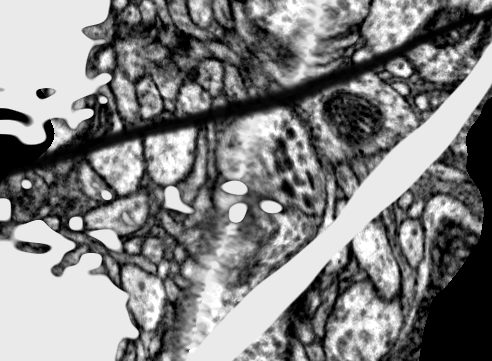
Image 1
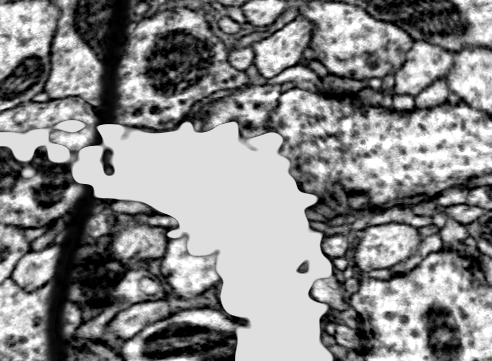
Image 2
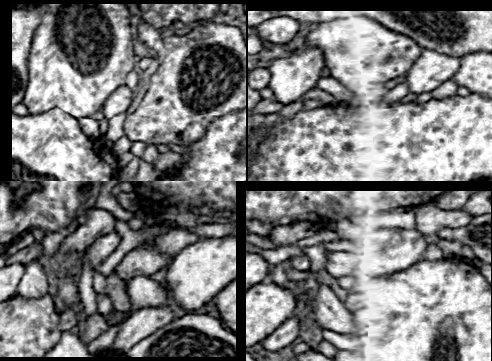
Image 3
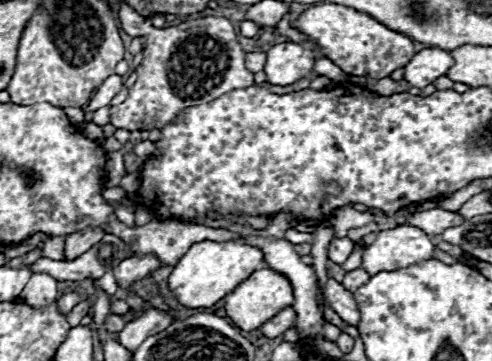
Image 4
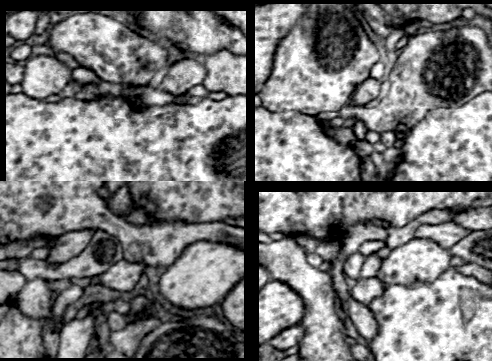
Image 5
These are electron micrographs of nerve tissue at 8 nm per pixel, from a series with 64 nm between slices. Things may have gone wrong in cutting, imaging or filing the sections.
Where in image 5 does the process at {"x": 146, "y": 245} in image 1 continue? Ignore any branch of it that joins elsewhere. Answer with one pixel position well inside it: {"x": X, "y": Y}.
{"x": 353, "y": 267}

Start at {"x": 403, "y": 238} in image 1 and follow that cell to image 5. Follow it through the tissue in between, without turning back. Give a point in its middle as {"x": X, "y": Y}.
{"x": 20, "y": 26}

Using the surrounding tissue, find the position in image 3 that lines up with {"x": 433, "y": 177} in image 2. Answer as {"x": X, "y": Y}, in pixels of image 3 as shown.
{"x": 440, "y": 174}

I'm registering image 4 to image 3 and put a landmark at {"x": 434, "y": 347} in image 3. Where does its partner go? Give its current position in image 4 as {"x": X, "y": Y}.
{"x": 436, "y": 345}

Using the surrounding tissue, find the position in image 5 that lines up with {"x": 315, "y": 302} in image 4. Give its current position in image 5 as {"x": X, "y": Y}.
{"x": 328, "y": 313}

